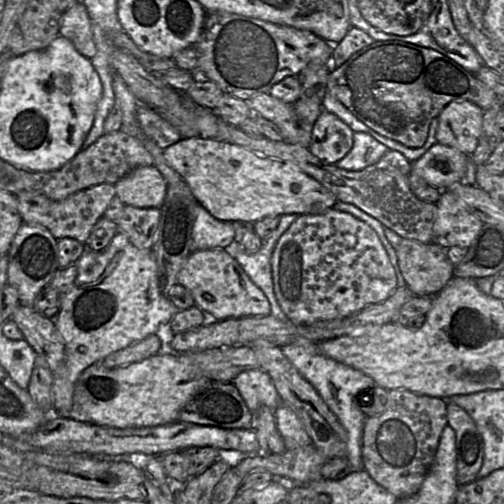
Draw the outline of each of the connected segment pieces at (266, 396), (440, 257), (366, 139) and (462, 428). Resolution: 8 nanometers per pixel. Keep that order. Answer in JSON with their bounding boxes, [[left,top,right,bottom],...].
[[233,369,283,414],[397,238,454,296],[339,132,390,171],[447,402,484,486]]

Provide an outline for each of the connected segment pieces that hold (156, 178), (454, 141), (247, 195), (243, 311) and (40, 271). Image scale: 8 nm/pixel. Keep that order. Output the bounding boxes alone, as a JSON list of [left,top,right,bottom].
[[115,166,167,209],[437,100,484,155],[164,138,338,221],[177,249,271,321],[7,223,58,307]]

